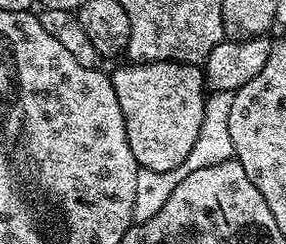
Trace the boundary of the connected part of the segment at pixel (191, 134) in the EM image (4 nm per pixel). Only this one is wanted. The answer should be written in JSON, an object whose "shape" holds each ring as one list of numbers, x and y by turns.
{"shape":[[189,62,125,65,113,71,112,81,116,100,120,100,120,112,124,112,128,148,132,148,132,156,136,156,139,167,152,172,168,172,190,162,203,137,206,120,208,94,204,89,203,67]]}

